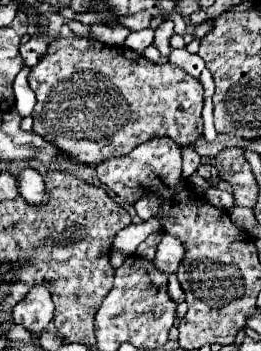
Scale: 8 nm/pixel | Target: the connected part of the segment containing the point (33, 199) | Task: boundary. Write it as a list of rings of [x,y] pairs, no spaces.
[[[32,168],[22,170],[18,194],[20,194],[28,204],[34,204],[34,206],[42,206],[42,204],[48,202],[48,198],[50,198],[50,194],[46,192],[46,186],[44,186],[42,176],[40,176],[36,170],[32,170]]]

